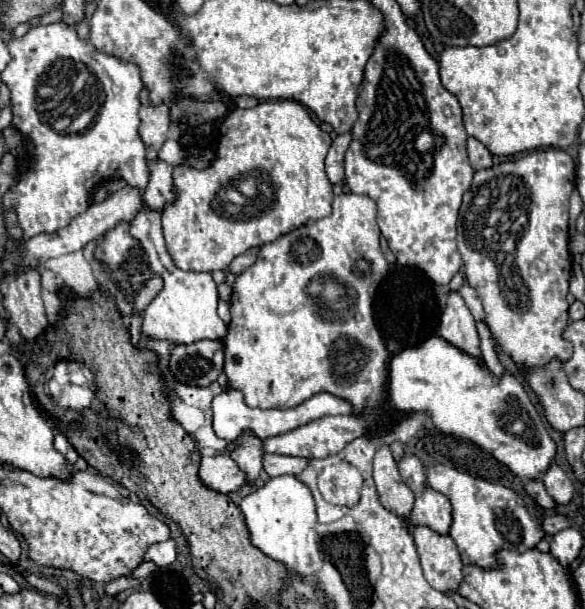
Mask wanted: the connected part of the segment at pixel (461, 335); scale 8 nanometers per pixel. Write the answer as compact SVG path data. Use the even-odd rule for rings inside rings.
M449 292L447 298L447 308L443 310L441 316L441 326L439 326L439 336L463 350L465 354L473 358L481 358L481 348L479 348L479 334L475 326L475 318L465 306L463 298L459 292Z

